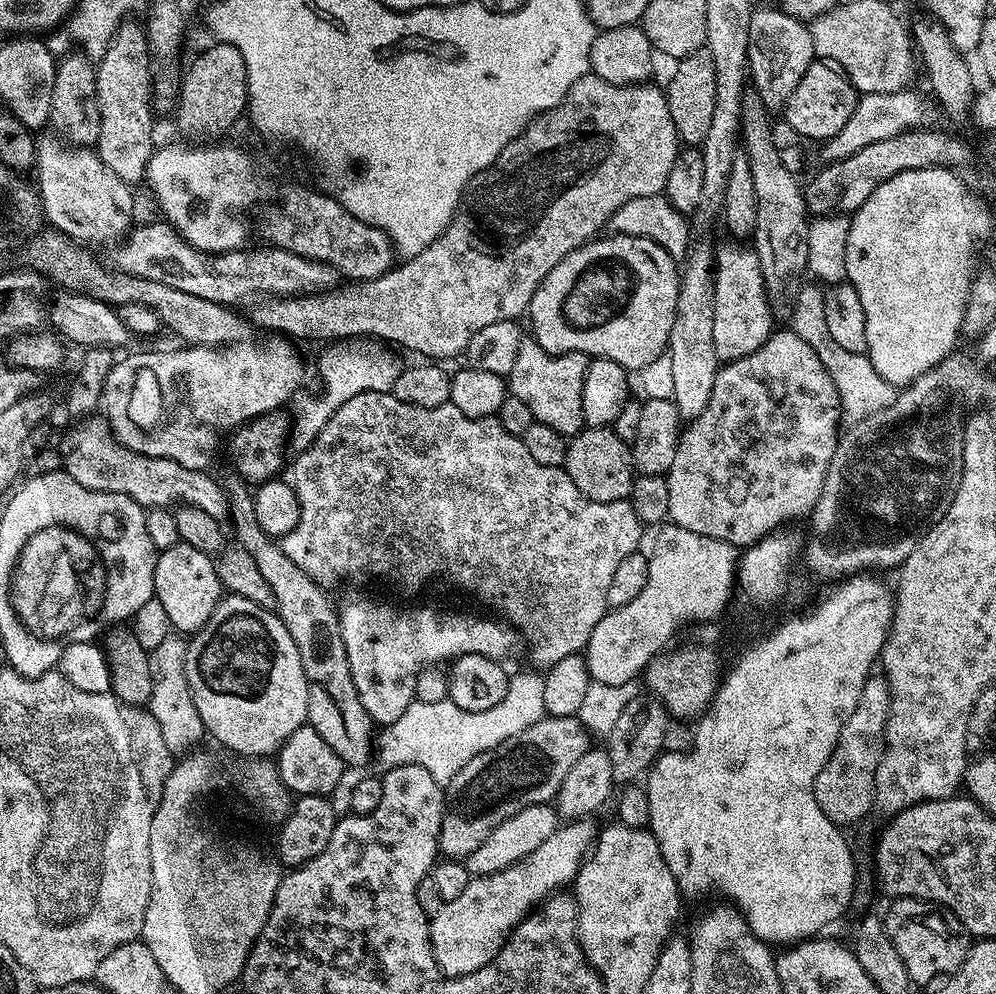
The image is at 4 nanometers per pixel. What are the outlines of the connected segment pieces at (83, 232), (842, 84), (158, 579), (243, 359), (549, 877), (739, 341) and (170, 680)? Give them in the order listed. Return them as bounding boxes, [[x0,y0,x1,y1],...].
[[34,135,136,246],[782,62,857,142],[154,544,222,634],[103,338,304,472],[428,818,598,977],[713,244,774,362],[148,634,205,754]]

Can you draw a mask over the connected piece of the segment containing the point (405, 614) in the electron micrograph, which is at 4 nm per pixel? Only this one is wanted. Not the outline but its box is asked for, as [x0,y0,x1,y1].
[339,596,517,714]

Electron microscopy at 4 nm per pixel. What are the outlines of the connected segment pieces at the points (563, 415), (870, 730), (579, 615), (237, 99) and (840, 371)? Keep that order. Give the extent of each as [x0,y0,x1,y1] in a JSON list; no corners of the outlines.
[[506,338,590,438],[812,675,891,824],[278,392,642,670],[174,42,248,142],[790,282,897,421]]

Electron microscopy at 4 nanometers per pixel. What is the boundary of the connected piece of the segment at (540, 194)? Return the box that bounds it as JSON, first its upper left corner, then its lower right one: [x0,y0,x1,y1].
[250,74,682,362]

